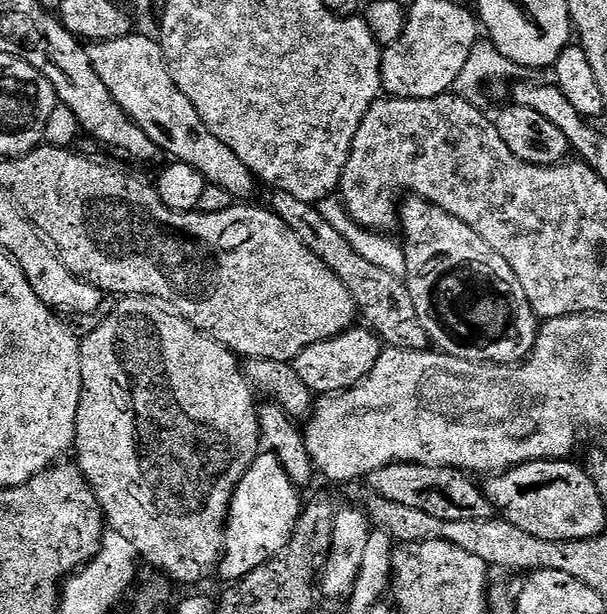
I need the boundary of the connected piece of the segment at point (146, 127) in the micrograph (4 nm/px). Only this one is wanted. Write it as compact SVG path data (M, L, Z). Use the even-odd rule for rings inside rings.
M133 33L105 43L94 43L87 48L90 65L98 77L102 77L102 85L110 89L110 97L122 105L126 114L134 120L154 141L161 152L164 151L177 163L194 165L206 182L218 185L218 189L226 189L234 201L248 201L258 188L258 180L234 153L230 153L227 145L222 145L210 129L206 129L206 121L198 117L198 109L178 85L174 85L174 77L170 77L168 66L159 42L155 38L147 39L144 35Z

